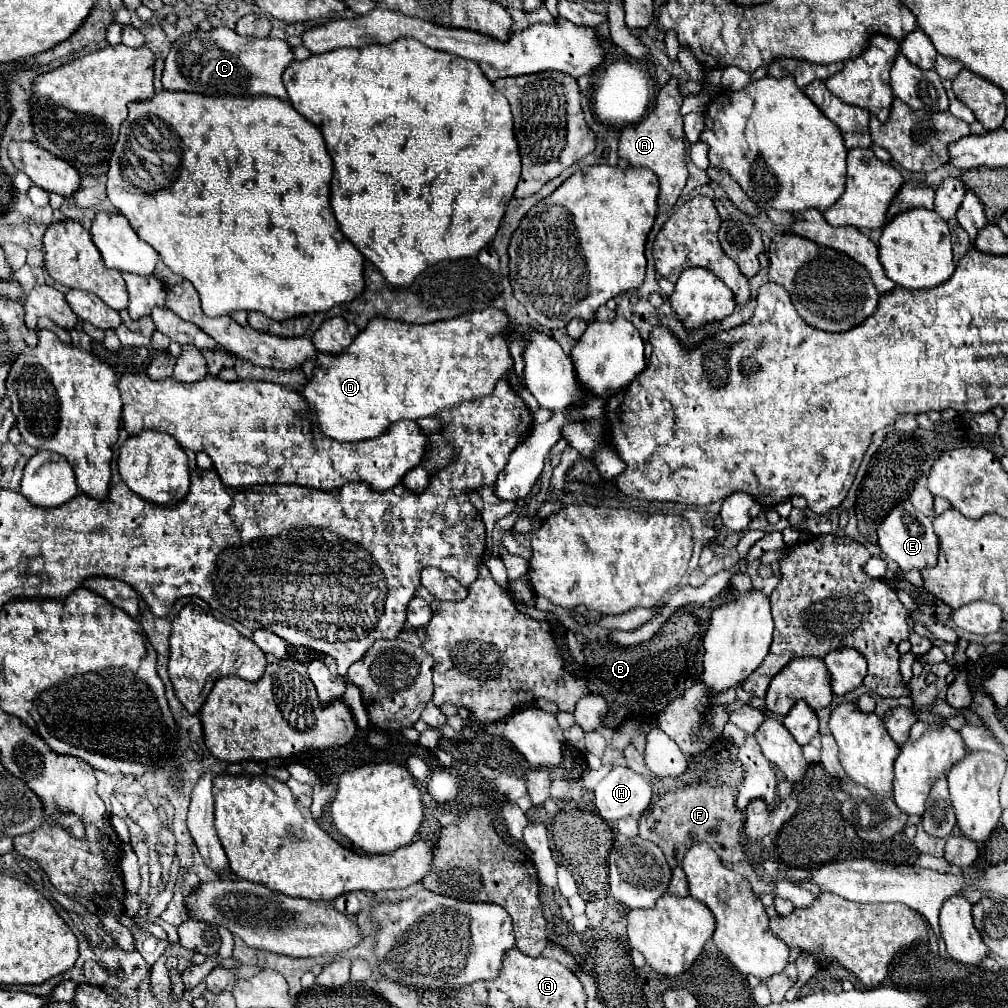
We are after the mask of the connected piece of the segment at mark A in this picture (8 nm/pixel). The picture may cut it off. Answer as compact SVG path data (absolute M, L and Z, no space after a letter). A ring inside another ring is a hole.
M672 77L670 83L666 83L658 97L654 109L636 125L626 125L620 133L620 143L618 143L618 157L626 159L632 167L648 167L660 181L660 193L658 193L658 211L670 211L678 197L680 191L686 185L688 171L684 163L684 131L682 131L682 117L680 117L680 105L682 105L682 95L678 91L678 79Z

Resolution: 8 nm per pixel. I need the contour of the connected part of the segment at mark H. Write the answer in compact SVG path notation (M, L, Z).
M614 767L596 787L596 809L602 817L602 821L606 823L616 823L618 819L624 819L624 817L640 817L648 805L650 805L650 799L652 799L652 789L650 789L650 783L648 779L644 779L642 775L634 773L632 769L628 767Z

